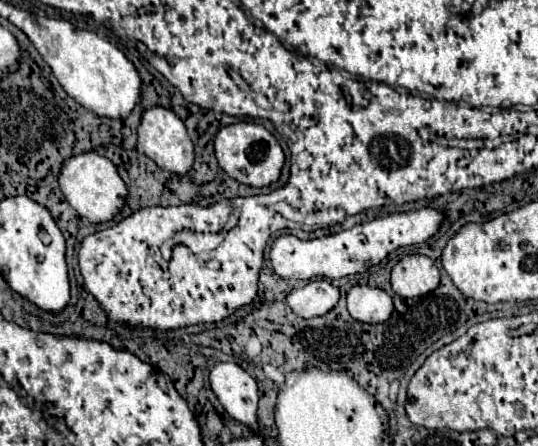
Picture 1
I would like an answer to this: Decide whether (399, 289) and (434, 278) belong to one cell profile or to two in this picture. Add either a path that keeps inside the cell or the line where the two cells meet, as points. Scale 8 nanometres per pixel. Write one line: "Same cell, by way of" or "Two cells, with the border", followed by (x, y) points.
Same cell, by way of (404, 284)

